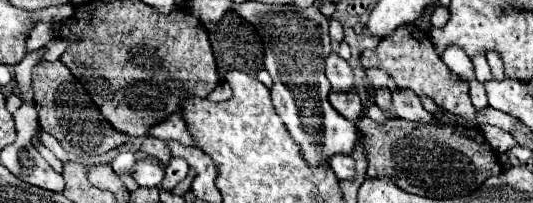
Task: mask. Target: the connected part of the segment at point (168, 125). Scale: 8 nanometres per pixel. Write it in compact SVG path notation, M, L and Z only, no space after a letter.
M171 116L171 118L163 120L163 124L155 124L155 128L151 128L151 132L147 132L147 134L151 134L153 138L159 138L159 140L165 140L165 142L177 140L185 146L195 146L195 142L189 136L187 126L185 126L181 116Z

